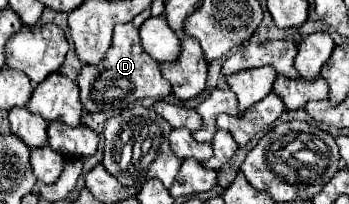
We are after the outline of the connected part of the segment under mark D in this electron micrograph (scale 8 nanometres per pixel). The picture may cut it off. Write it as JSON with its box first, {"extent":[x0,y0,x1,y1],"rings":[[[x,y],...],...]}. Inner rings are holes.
{"extent":[76,23,172,113],"rings":[[[132,23],[114,27],[112,47],[106,51],[102,63],[84,65],[76,83],[80,89],[80,101],[88,113],[98,113],[98,111],[110,113],[116,109],[124,109],[128,103],[138,99],[166,97],[172,93],[170,83],[158,69],[158,61],[154,61],[142,49],[138,29]]]}

